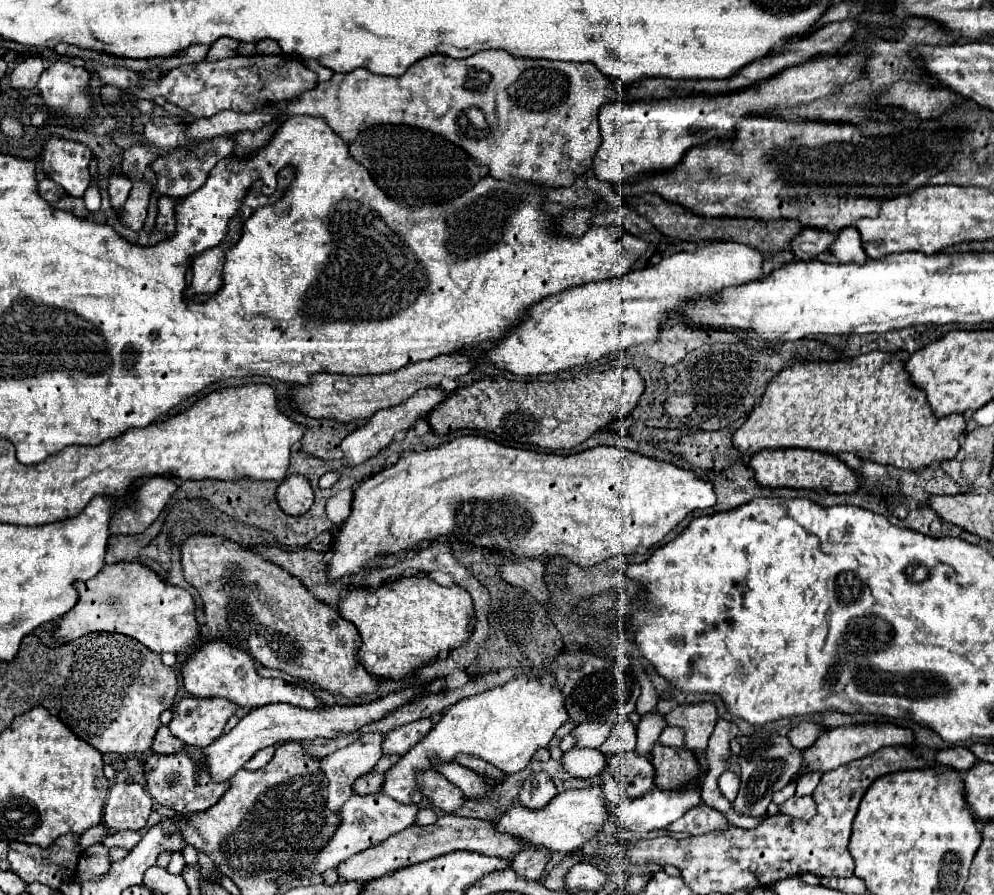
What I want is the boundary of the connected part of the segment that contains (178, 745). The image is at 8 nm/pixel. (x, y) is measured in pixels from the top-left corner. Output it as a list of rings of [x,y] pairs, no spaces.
[[[160,726],[158,732],[156,732],[152,750],[154,750],[156,754],[176,754],[176,752],[186,750],[186,744],[184,744],[182,740],[174,738],[166,726]]]

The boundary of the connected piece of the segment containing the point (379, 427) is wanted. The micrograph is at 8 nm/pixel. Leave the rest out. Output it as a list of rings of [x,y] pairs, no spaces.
[[[432,386],[432,388],[420,390],[418,394],[410,396],[406,402],[402,402],[402,404],[394,406],[394,408],[386,408],[386,410],[376,412],[376,414],[372,416],[372,420],[368,420],[366,426],[356,428],[354,432],[350,432],[341,442],[340,448],[342,452],[344,452],[342,464],[350,468],[350,466],[362,464],[362,462],[364,462],[366,458],[370,458],[370,456],[376,456],[382,448],[386,448],[386,446],[394,440],[394,436],[396,436],[398,432],[408,432],[408,430],[410,430],[420,418],[424,418],[436,404],[440,404],[440,402],[444,400],[444,396],[446,396],[446,392],[444,392],[440,386]]]

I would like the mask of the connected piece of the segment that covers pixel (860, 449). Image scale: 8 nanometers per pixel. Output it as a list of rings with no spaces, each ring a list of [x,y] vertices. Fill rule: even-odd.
[[[876,350],[856,358],[842,358],[836,362],[802,362],[780,370],[766,386],[760,404],[734,432],[732,442],[744,460],[766,448],[806,448],[828,454],[850,452],[862,460],[916,470],[926,468],[936,460],[952,460],[960,450],[960,434],[964,428],[966,422],[962,414],[936,418],[926,402],[926,396],[910,382],[910,376],[904,372],[904,364],[898,360],[898,356]]]

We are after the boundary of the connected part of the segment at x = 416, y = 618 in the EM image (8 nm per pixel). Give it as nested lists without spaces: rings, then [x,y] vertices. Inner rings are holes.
[[[410,576],[392,582],[390,586],[378,588],[372,596],[364,590],[352,590],[348,596],[340,600],[340,614],[356,624],[362,636],[362,654],[370,652],[378,656],[378,662],[372,666],[372,674],[382,680],[404,680],[406,676],[414,674],[428,662],[438,660],[440,654],[448,654],[456,648],[462,648],[472,636],[472,620],[474,620],[474,606],[470,594],[460,586],[440,586],[428,576]]]

